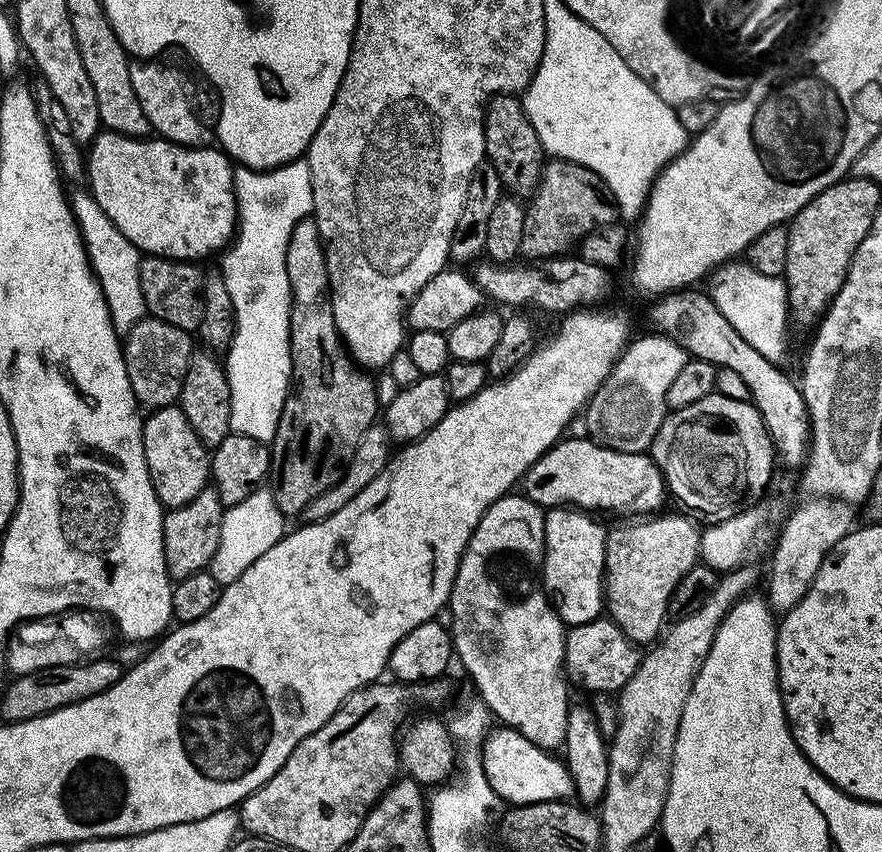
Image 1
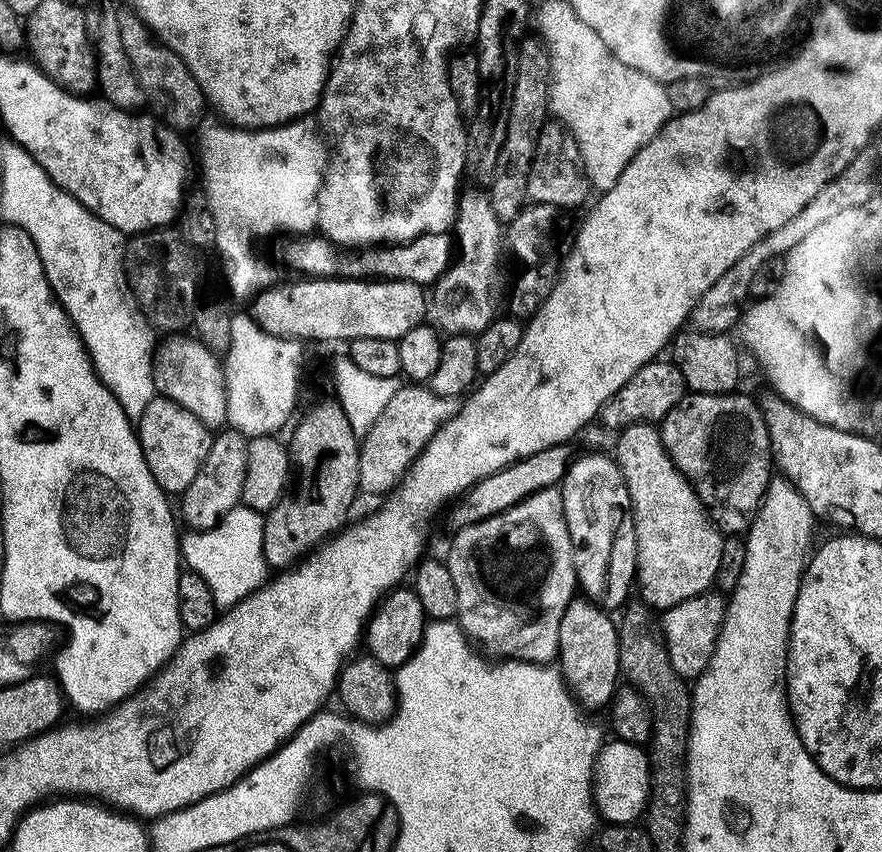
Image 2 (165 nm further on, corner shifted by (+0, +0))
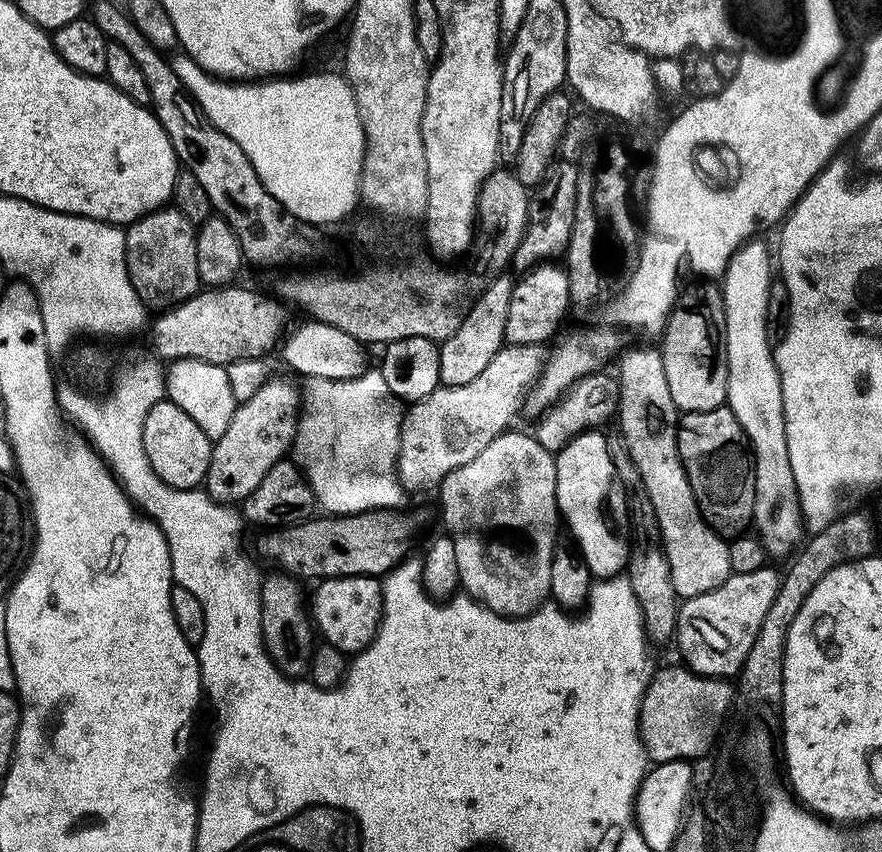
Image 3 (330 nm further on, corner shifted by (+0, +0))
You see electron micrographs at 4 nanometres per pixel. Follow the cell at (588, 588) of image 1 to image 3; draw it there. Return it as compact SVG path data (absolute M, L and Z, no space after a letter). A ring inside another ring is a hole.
M603 431L579 432L556 456L556 507L559 515L568 523L571 539L580 549L580 556L586 558L586 566L593 577L607 578L625 571L628 563L629 533L626 531L626 501L624 489L616 478L614 462L610 460L608 437Z

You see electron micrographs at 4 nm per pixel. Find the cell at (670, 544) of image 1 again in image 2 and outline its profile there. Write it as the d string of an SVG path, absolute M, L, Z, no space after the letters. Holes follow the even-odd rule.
M631 424L617 436L620 437L616 440L614 459L628 487L628 503L632 514L632 525L636 531L635 583L638 585L638 592L640 588L639 599L649 609L663 610L673 608L678 602L686 602L686 598L703 596L716 583L725 537L708 519L704 505L694 494L688 480L676 469L674 462L666 454L657 425Z

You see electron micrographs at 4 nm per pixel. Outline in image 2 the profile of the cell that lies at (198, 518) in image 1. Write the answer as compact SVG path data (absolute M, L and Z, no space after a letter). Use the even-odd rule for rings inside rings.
M220 430L213 435L210 454L206 454L206 462L202 462L202 470L198 470L194 482L186 486L186 490L179 493L180 508L178 504L178 516L181 521L188 523L187 527L193 532L205 532L214 526L218 526L220 517L227 514L232 508L240 504L242 494L242 478L246 478L246 450L248 440L235 430Z

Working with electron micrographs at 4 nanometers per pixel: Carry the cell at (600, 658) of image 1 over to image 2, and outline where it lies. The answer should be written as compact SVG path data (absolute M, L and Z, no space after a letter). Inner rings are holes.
M709 590L703 596L686 598L686 602L678 602L673 608L665 608L659 613L658 632L663 639L664 649L668 651L670 666L674 666L684 681L695 681L704 673L724 621L725 607L725 597L719 591Z

